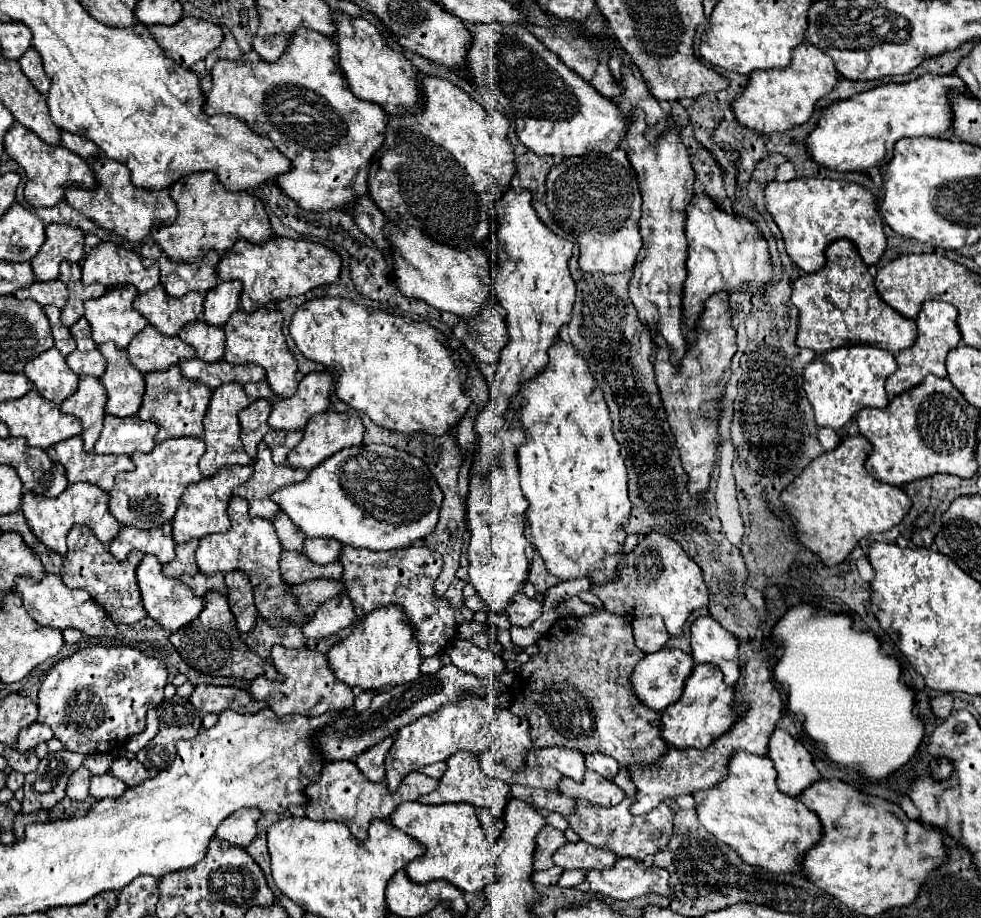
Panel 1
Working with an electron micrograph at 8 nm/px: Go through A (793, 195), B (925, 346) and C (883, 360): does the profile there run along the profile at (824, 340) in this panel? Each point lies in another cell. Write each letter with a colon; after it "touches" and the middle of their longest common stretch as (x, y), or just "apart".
A: touches (829, 244)
B: touches (914, 341)
C: touches (858, 344)

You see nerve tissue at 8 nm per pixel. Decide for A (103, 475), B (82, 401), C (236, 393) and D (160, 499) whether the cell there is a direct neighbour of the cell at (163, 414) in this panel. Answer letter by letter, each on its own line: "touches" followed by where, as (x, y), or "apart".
A: apart
B: apart
C: touches (204, 413)
D: touches (178, 437)

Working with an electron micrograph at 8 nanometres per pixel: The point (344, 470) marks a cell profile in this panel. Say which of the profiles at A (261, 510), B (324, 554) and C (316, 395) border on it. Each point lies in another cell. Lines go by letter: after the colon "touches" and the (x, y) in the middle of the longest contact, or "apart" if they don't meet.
A: touches (285, 486)
B: touches (326, 538)
C: apart

